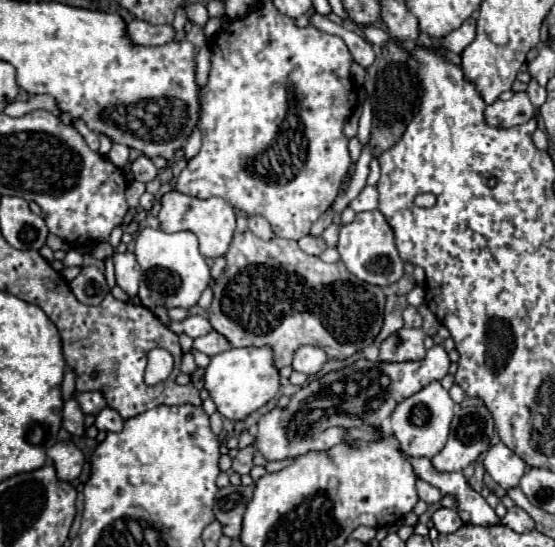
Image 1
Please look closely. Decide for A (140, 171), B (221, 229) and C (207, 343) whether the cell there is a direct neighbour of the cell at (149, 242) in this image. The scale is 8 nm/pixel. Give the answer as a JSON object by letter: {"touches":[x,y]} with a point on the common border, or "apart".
{"A":"apart","B":{"touches":[190,232]},"C":"apart"}

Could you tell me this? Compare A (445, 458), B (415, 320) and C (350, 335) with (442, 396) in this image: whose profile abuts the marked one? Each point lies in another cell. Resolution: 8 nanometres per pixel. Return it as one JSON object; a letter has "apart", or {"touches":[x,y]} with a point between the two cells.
{"A":{"touches":[446,439]},"B":"apart","C":"apart"}

